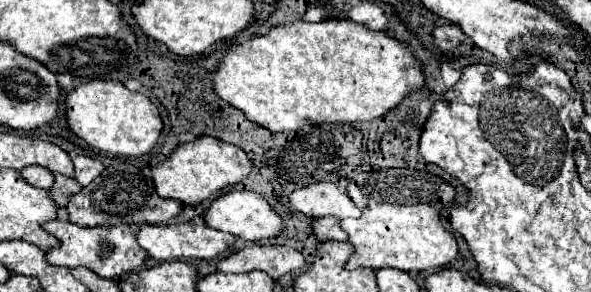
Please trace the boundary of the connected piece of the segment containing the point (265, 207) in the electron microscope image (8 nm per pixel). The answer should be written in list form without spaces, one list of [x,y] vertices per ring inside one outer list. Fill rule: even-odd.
[[[235,190],[235,192],[223,194],[221,198],[213,200],[213,204],[207,208],[203,218],[211,228],[221,230],[221,232],[231,232],[247,242],[277,238],[285,228],[283,218],[271,208],[271,204],[261,194],[249,192],[249,190]]]

